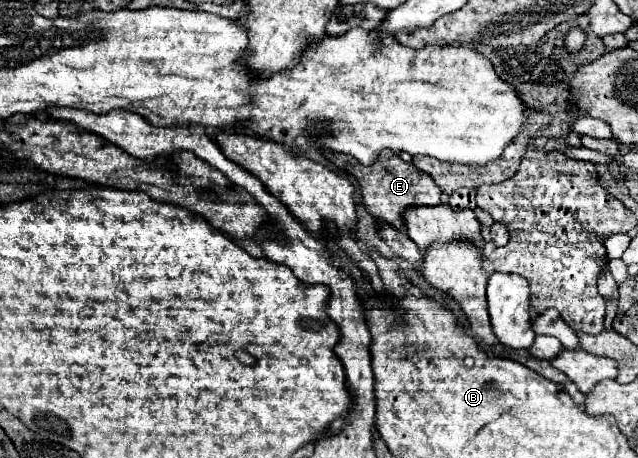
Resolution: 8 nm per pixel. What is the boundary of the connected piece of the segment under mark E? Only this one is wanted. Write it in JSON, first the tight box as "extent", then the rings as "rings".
{"extent":[333,151,441,229],"rings":[[[385,151],[383,155],[379,155],[379,159],[371,167],[363,167],[361,163],[355,163],[355,159],[351,159],[349,155],[333,155],[333,163],[359,181],[359,187],[363,193],[363,205],[367,207],[367,211],[377,221],[387,223],[395,229],[405,227],[403,213],[409,207],[431,207],[441,203],[439,199],[441,189],[435,185],[431,175],[419,171],[411,163],[405,163],[399,155],[391,155],[391,151]]]}

